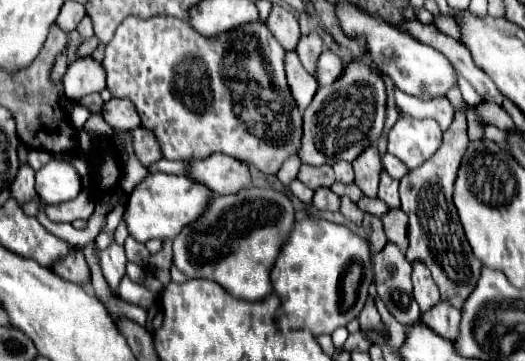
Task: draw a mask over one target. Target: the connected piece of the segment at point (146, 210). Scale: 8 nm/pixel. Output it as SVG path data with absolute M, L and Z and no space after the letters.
M150 173L142 183L134 187L126 201L124 211L124 223L128 227L130 237L134 237L140 243L146 243L150 239L174 239L180 229L200 217L204 213L210 191L204 185L198 185L190 181L186 175L166 175L166 173Z

